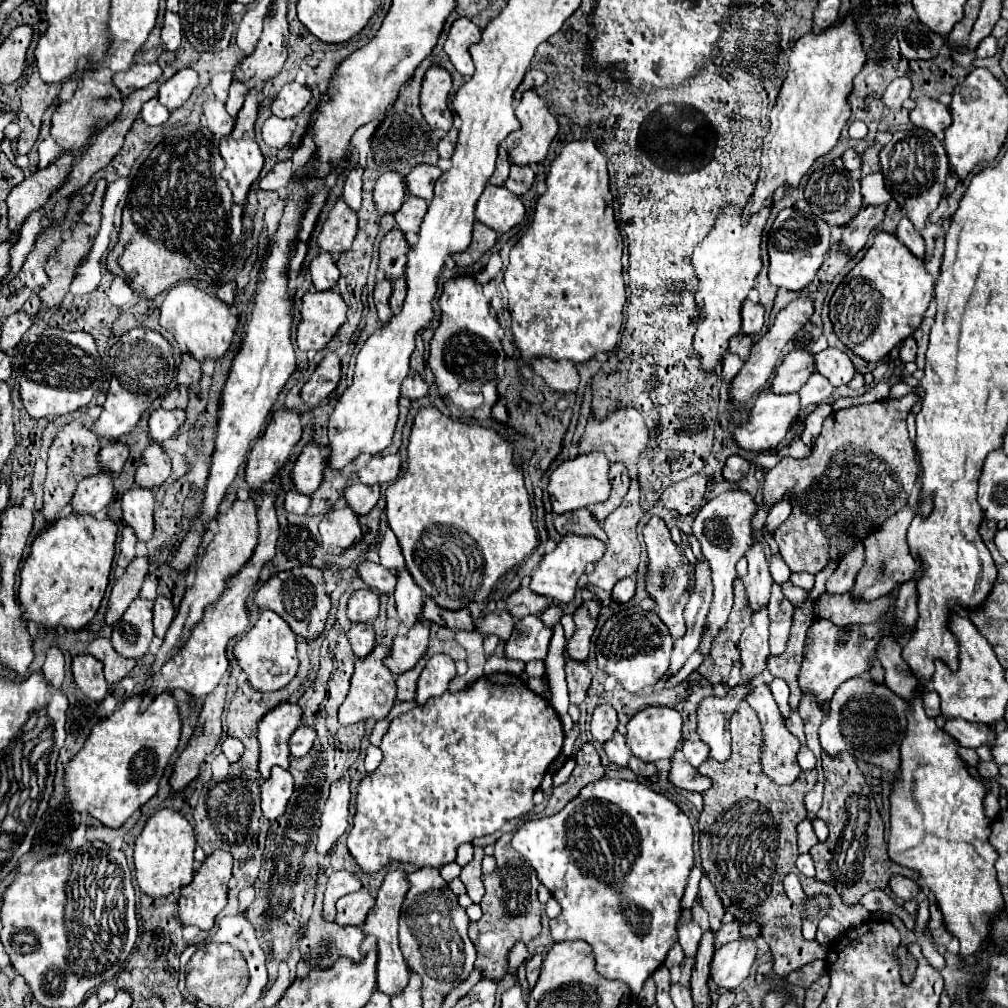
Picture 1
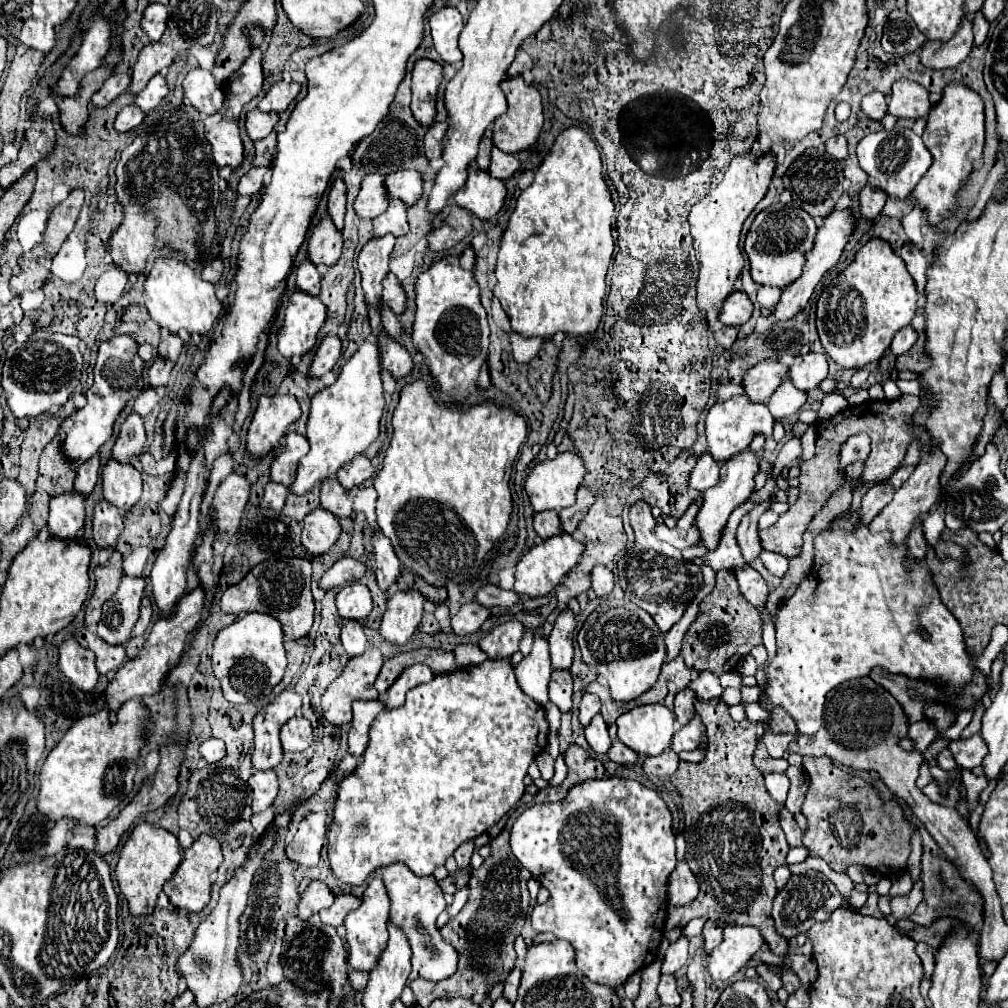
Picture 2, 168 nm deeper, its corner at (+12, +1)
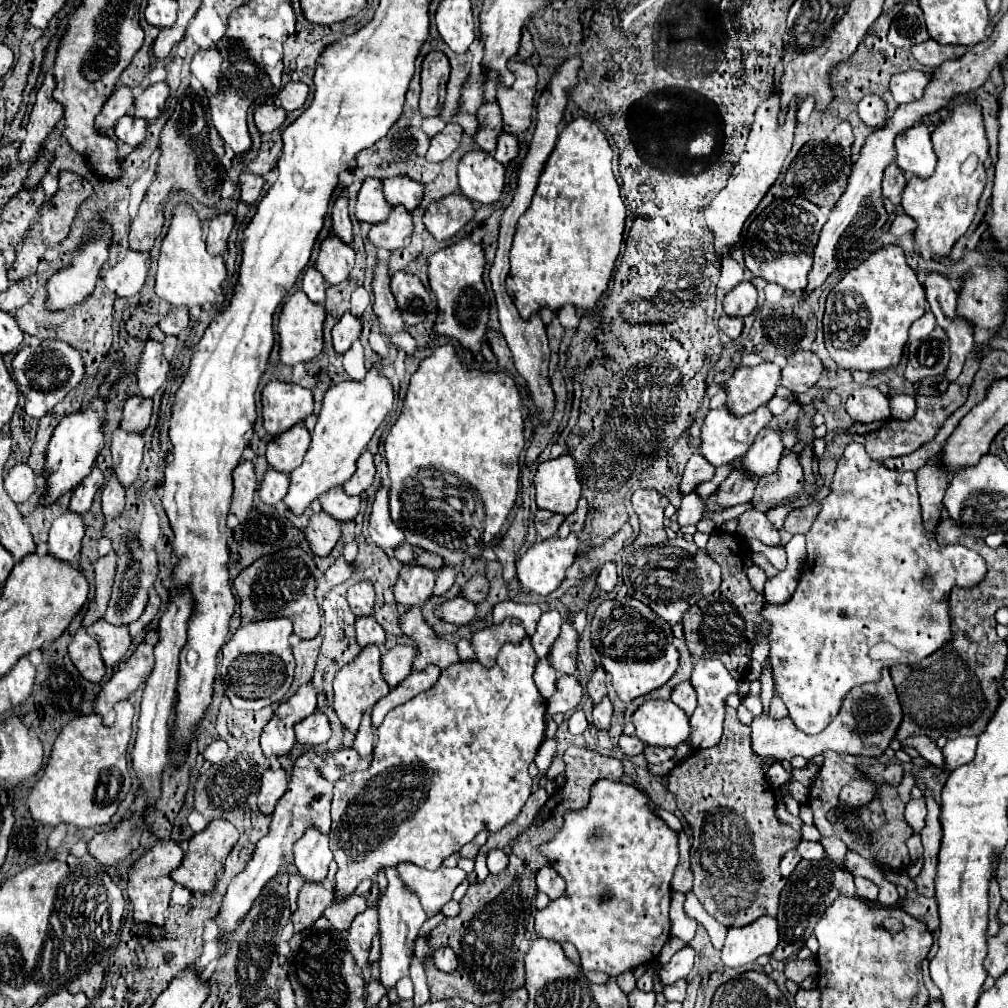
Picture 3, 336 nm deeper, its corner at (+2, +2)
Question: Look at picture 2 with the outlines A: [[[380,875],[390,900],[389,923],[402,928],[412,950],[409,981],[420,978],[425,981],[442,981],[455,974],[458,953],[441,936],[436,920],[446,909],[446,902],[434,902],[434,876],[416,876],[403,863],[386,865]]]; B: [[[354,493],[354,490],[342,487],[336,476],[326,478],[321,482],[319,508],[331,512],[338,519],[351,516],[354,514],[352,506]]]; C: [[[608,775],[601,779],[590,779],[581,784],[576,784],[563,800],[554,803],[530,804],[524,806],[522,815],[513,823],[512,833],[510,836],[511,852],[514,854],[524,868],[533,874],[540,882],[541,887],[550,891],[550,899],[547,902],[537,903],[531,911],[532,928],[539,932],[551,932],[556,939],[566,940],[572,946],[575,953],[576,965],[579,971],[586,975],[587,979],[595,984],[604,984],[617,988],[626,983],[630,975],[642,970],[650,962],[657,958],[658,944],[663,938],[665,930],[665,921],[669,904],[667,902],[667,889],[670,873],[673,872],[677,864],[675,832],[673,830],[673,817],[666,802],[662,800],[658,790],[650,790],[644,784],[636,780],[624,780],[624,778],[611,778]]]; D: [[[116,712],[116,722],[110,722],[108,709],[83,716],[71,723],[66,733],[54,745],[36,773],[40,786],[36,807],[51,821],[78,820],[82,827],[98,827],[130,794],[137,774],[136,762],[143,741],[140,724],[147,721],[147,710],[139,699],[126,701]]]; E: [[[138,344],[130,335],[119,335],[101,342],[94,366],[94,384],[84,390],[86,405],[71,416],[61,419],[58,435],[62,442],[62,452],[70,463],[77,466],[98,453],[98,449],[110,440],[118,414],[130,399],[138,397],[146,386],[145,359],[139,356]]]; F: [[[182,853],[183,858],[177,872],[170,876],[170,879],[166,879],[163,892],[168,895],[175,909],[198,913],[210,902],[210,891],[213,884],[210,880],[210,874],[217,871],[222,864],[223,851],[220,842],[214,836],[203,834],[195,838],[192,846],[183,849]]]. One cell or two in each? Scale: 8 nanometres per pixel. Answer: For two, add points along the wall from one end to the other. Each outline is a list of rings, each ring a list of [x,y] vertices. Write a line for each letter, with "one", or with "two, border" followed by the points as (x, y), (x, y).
A: one
B: one
C: one
D: one
E: one
F: one

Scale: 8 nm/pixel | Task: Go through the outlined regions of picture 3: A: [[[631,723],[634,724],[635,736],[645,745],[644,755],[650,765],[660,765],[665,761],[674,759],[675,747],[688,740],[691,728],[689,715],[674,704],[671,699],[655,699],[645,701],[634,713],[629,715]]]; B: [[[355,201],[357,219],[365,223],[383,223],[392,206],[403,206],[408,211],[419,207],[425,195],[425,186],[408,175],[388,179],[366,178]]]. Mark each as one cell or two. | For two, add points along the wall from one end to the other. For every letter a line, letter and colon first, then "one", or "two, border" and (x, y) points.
A: two, border (645, 746), (671, 746), (673, 748)
B: two, border (383, 180), (383, 196), (392, 205)

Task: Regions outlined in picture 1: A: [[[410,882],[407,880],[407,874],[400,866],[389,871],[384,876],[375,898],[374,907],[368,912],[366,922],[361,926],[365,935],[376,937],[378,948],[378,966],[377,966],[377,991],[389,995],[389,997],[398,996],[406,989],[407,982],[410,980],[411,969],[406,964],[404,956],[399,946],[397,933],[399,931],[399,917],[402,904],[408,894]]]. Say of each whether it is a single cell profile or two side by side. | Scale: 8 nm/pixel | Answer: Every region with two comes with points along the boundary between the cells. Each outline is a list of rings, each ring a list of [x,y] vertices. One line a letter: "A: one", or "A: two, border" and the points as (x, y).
A: one

